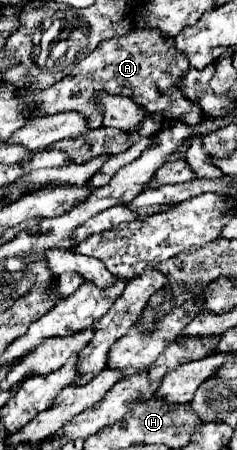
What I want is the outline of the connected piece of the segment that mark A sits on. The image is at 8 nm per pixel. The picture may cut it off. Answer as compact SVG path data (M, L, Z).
M134 28L126 36L116 36L112 40L102 42L90 56L86 56L66 78L56 82L54 86L38 92L34 96L38 114L58 114L64 110L78 110L86 116L90 128L102 126L102 114L94 106L94 92L106 90L110 94L130 96L136 104L144 106L148 112L162 114L170 120L182 120L186 124L198 124L202 114L194 108L184 96L182 88L178 88L178 80L186 76L190 64L182 52L174 48L174 40L162 40L162 32L158 28Z

